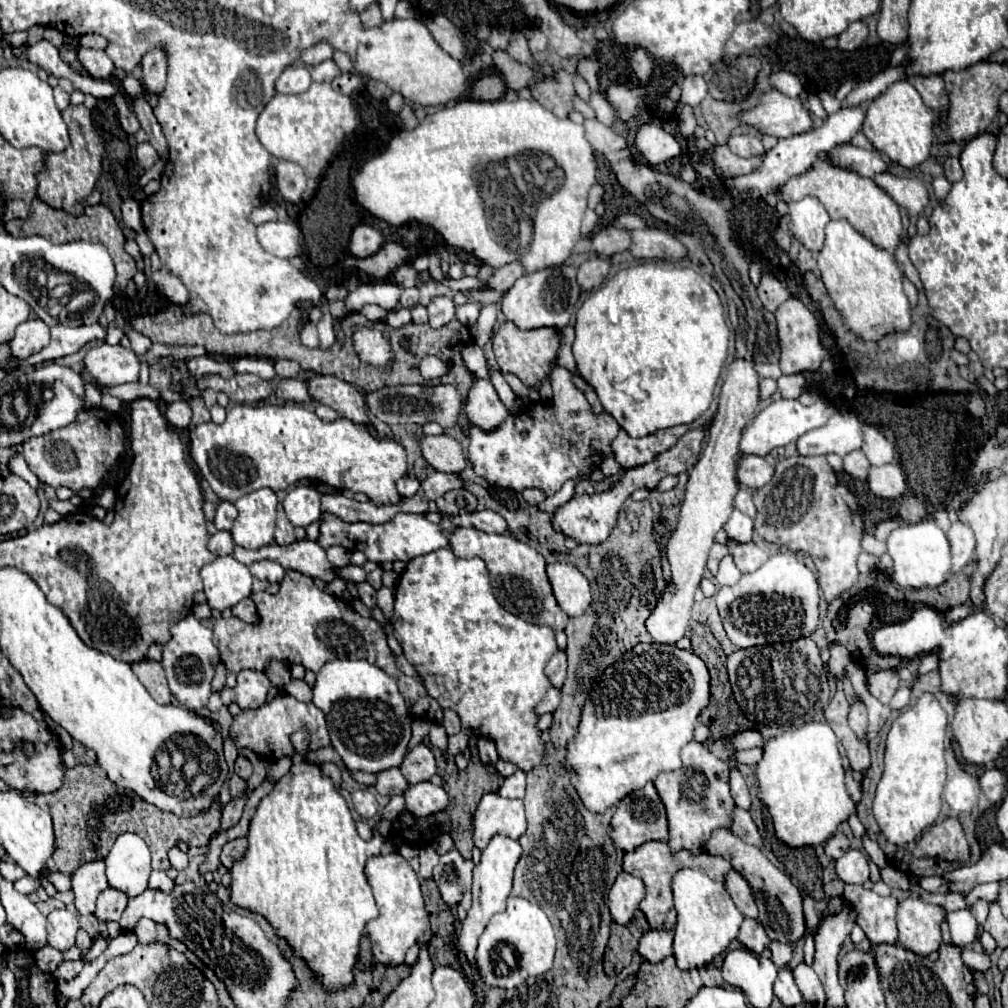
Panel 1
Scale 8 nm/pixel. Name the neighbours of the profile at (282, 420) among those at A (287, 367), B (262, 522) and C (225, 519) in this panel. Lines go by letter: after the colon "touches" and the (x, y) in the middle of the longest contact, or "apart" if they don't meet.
A: apart
B: touches (256, 490)
C: touches (227, 500)

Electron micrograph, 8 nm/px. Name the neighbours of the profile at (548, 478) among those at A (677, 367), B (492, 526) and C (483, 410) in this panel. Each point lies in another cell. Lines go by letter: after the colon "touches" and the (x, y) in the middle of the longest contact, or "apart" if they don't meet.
A: touches (613, 418)
B: apart
C: touches (492, 428)

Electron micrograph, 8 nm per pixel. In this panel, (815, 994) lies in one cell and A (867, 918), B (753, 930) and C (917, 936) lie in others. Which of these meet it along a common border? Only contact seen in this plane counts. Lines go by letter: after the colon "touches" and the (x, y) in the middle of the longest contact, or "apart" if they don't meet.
A: apart
B: apart
C: apart

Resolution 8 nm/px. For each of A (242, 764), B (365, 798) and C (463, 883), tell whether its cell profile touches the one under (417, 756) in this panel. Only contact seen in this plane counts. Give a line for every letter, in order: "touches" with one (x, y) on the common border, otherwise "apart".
A: apart
B: apart
C: apart

